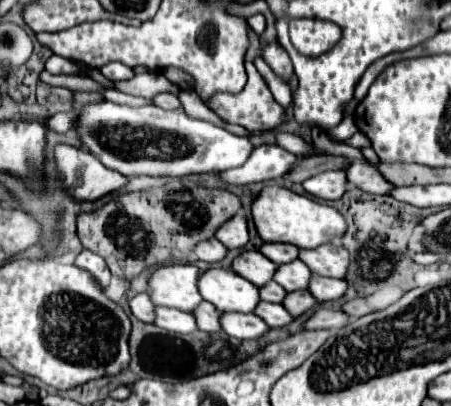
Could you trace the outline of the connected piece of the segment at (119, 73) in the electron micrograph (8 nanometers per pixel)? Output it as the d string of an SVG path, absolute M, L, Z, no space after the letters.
M111 62L107 66L101 68L101 74L105 78L109 78L111 82L121 82L121 80L131 80L135 76L135 72L129 66L123 66L121 62Z

